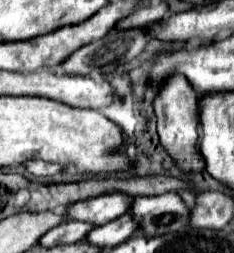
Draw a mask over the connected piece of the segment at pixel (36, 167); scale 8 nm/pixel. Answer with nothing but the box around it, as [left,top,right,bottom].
[21,160,63,176]

